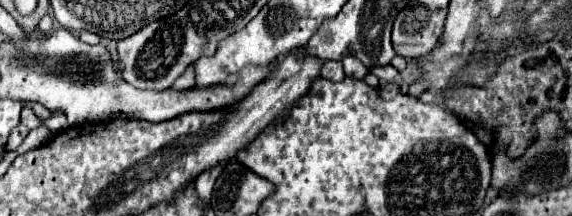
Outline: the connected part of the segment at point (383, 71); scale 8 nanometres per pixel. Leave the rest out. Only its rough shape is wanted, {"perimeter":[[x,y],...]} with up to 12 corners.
{"perimeter":[[391,66],[371,68],[379,80],[391,82],[397,78],[397,70]]}

